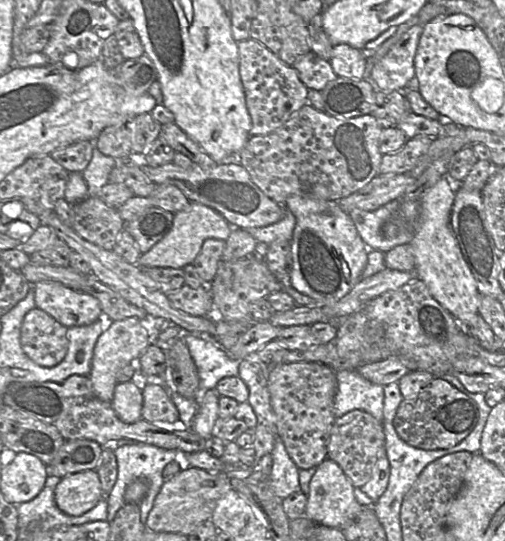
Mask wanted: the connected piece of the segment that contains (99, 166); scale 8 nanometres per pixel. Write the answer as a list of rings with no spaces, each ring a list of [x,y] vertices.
[[[96,140],[89,141],[93,145],[93,156],[89,165],[81,173],[88,187],[88,197],[98,197],[101,188],[109,183],[109,174],[119,160],[101,153],[97,148]]]

